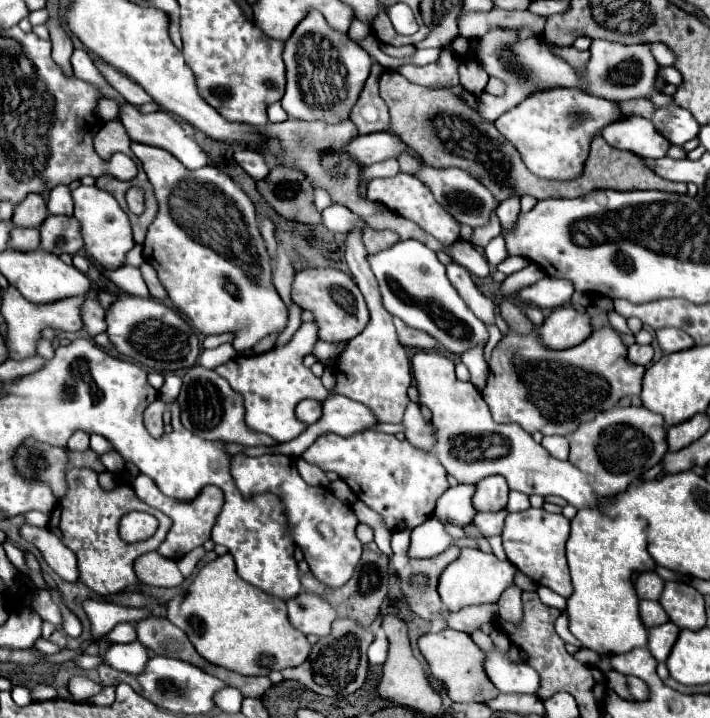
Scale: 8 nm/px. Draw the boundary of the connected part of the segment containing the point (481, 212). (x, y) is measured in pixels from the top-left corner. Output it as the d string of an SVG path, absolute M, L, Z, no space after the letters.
M419 167L417 173L413 173L425 187L431 189L435 201L449 213L453 215L459 223L469 225L469 227L483 227L489 223L489 217L495 213L497 209L497 199L493 197L493 193L473 175L469 175L463 169L457 167L449 167L449 169L435 169L435 167Z

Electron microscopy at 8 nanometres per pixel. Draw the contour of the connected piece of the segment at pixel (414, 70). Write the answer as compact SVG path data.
M441 49L441 57L425 67L413 67L413 65L403 65L397 71L409 79L411 83L425 85L429 89L441 89L441 87L455 87L459 85L459 61L455 59L453 53L447 49Z

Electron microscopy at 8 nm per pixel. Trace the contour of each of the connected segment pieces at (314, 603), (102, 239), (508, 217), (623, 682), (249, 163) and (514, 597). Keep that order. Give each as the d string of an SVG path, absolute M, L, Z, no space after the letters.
M299 593L287 601L289 619L305 635L329 635L331 623L337 619L337 611L329 601L317 593Z
M79 185L73 191L75 199L75 217L81 219L83 235L85 235L85 249L93 257L97 265L101 265L105 271L115 271L125 265L125 255L127 251L133 249L135 241L131 237L131 223L127 213L119 207L119 203L113 199L111 193L91 185Z
M511 195L505 201L501 201L499 209L497 209L497 217L501 219L501 227L509 229L509 223L513 223L513 219L517 219L519 215L519 195Z
M609 671L609 673L607 673L607 685L609 685L609 689L613 689L619 697L623 697L623 699L633 699L631 693L629 693L629 689L627 689L627 677L625 677L625 675L621 675L621 673L617 673L617 671Z
M235 149L237 163L253 177L253 179L265 179L269 175L269 165L263 163L263 155L253 149Z
M511 583L507 587L507 595L501 595L499 599L499 613L501 613L501 619L507 621L507 623L513 623L513 625L519 625L521 619L523 619L523 603L521 603L521 589Z

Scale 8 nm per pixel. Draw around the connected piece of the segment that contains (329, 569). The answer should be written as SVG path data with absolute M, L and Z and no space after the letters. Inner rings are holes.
M239 453L231 461L231 475L243 497L269 491L283 499L293 539L303 549L305 561L319 581L329 587L341 587L351 579L353 569L363 553L363 543L355 535L359 521L353 515L351 505L339 501L329 487L307 485L299 475L293 457L289 455L269 453L261 457L249 457Z

